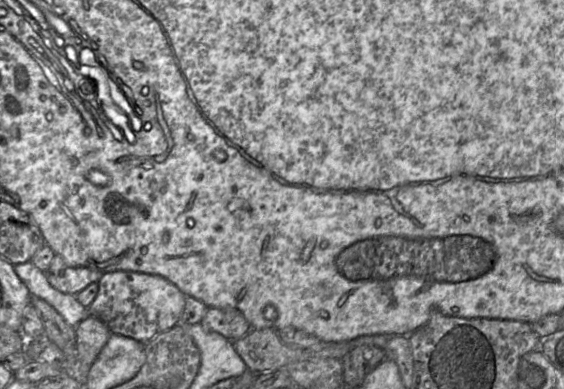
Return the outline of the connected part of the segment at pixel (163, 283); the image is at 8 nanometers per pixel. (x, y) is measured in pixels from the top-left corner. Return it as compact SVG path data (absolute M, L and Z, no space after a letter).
M112 271L104 273L98 284L97 296L88 307L88 313L104 322L111 333L146 343L180 323L186 295L162 276L135 271Z

